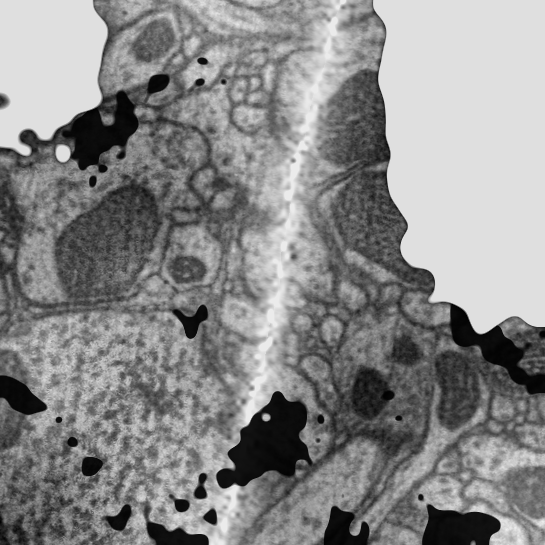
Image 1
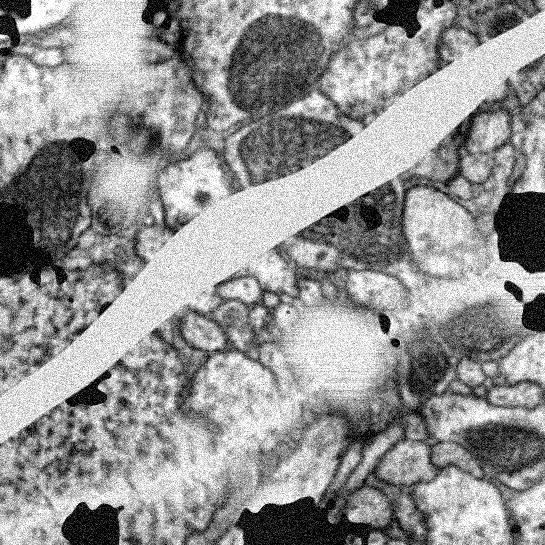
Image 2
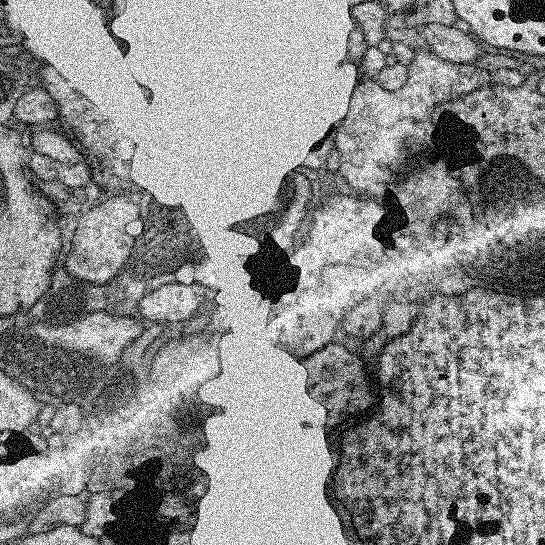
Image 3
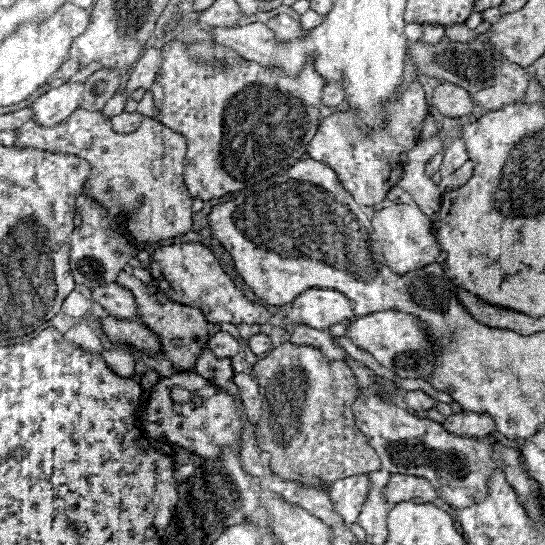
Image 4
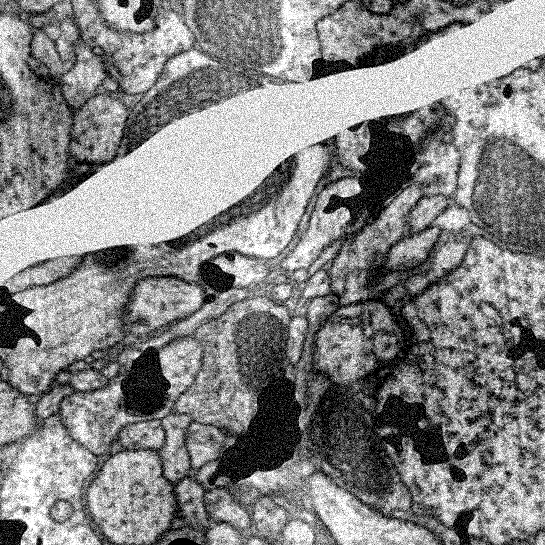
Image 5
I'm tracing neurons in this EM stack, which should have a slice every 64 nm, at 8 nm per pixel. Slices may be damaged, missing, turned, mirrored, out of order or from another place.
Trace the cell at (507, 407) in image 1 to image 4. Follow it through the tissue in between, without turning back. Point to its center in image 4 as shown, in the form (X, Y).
(417, 401)

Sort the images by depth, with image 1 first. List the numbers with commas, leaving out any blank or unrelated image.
1, 2, 3, 4, 5

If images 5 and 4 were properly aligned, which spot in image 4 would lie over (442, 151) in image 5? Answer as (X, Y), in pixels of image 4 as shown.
(83, 236)

